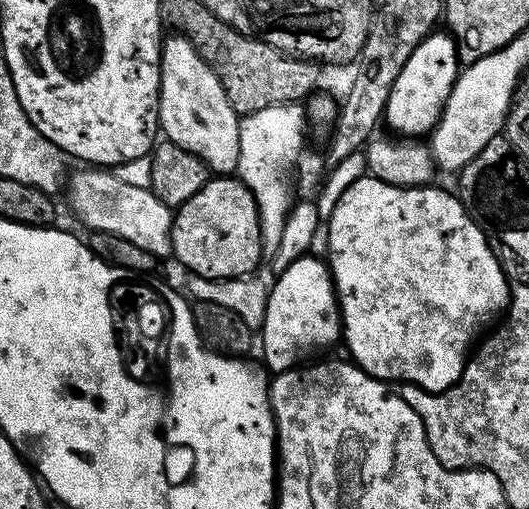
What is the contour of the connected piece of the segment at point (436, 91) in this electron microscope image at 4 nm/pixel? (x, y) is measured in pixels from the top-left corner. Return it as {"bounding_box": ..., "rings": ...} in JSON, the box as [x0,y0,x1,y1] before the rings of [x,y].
{"bounding_box":[382,33,458,136],"rings":[[[431,33],[421,40],[410,53],[401,73],[389,90],[389,99],[385,103],[382,119],[396,130],[393,132],[397,136],[427,136],[440,120],[440,114],[444,111],[458,74],[456,41],[451,34],[443,34]]]}

